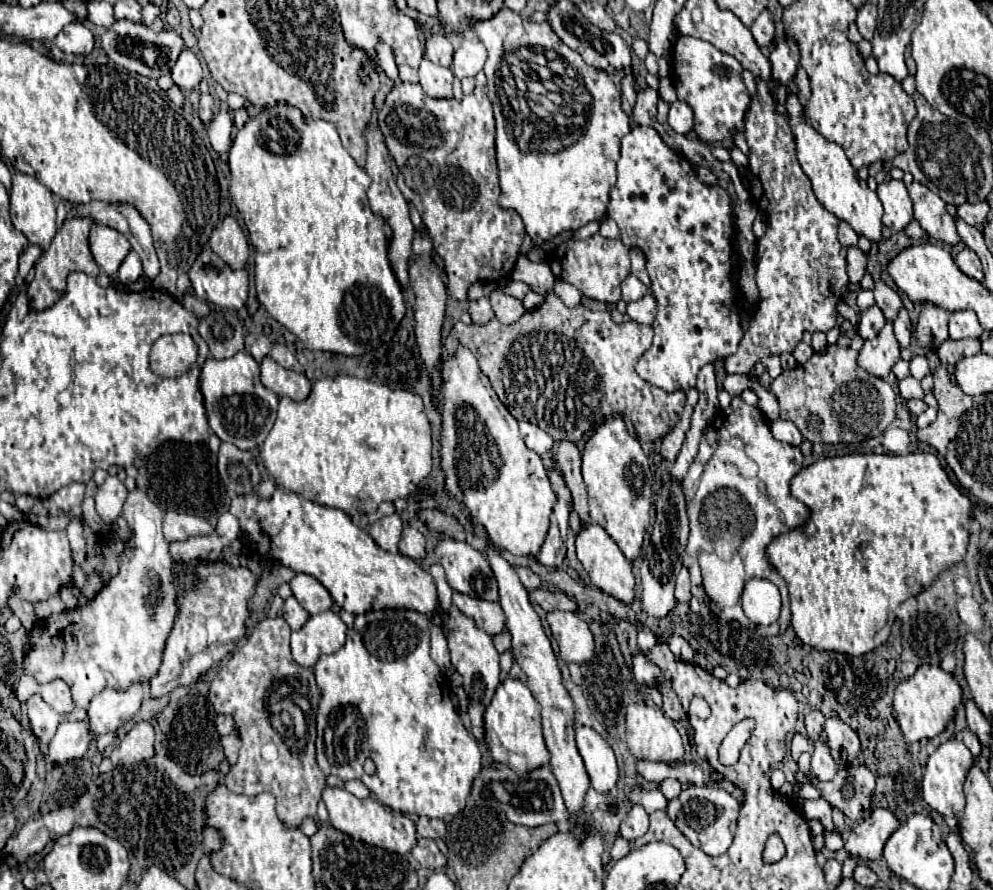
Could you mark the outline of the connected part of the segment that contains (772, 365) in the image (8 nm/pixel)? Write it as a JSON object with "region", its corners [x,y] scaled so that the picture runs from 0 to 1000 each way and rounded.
{"region":[[[777,399],[777,401],[771,401],[769,406],[767,406],[769,410],[771,410],[771,415],[773,415],[773,419],[775,419],[775,424],[779,426],[779,424],[785,424],[788,421],[788,412],[785,412],[785,401],[781,401],[781,399]]]}

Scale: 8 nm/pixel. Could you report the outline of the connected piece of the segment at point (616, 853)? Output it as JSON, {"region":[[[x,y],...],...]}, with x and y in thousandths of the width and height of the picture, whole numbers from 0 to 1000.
{"region":[[[622,940],[620,943],[620,947],[618,947],[618,952],[616,952],[616,956],[614,956],[614,963],[616,963],[616,970],[620,970],[622,965],[626,965],[626,963],[630,963],[634,958],[634,954],[632,954],[632,945],[630,943],[626,943],[626,940]]]}

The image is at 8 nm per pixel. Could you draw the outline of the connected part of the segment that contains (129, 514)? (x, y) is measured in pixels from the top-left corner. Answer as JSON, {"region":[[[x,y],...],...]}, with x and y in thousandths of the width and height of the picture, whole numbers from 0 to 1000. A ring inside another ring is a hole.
{"region":[[[135,549],[129,554],[125,565],[125,583],[135,597],[135,603],[127,610],[125,621],[121,624],[121,642],[117,648],[111,651],[111,655],[93,673],[91,680],[81,684],[70,684],[62,691],[52,691],[46,700],[46,704],[36,704],[30,709],[30,729],[24,740],[24,754],[34,758],[34,763],[40,770],[46,770],[54,763],[62,763],[70,776],[75,797],[68,803],[56,801],[40,781],[32,781],[28,792],[28,806],[30,817],[34,826],[40,830],[40,835],[48,837],[50,830],[56,824],[56,817],[62,810],[79,810],[87,808],[87,797],[95,781],[99,781],[105,772],[113,774],[127,774],[137,765],[151,765],[163,743],[163,731],[167,725],[167,718],[173,709],[175,693],[177,693],[177,669],[175,669],[175,655],[173,655],[173,626],[169,621],[169,608],[163,601],[163,574],[157,565],[149,561],[149,556],[143,549]]]}

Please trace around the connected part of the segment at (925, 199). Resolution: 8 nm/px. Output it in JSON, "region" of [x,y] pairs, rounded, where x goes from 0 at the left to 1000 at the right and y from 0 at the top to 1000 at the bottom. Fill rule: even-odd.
{"region":[[[924,203],[914,210],[914,217],[920,228],[920,246],[926,251],[926,255],[937,266],[955,275],[963,275],[967,266],[961,253],[961,244],[953,237],[953,228]]]}

